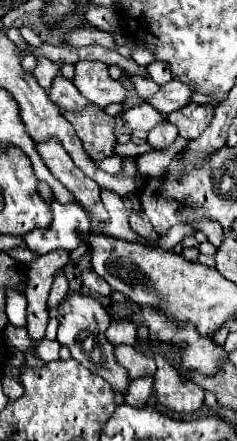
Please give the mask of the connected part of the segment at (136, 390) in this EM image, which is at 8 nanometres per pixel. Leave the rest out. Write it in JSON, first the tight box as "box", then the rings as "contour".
{"box":[124,377,152,407],"contour":[[[152,377],[134,379],[124,393],[124,403],[132,405],[132,407],[142,407],[142,405],[146,405],[150,395],[152,395]]]}

